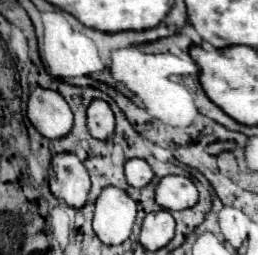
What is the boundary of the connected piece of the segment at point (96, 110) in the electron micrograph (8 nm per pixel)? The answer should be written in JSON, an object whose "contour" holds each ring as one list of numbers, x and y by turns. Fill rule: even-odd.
{"contour":[[94,100,88,106,88,130,98,140,106,140,114,132,114,114,104,100]]}

